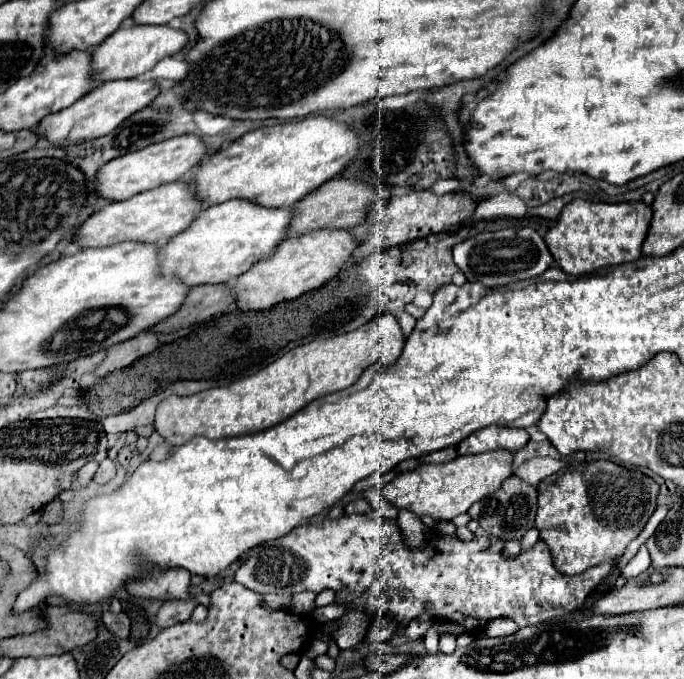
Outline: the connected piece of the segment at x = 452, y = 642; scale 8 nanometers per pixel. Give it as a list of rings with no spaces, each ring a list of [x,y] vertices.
[[[444,632],[440,634],[440,644],[438,644],[440,652],[446,652],[446,654],[452,654],[454,648],[456,648],[456,636],[450,634],[450,632]]]

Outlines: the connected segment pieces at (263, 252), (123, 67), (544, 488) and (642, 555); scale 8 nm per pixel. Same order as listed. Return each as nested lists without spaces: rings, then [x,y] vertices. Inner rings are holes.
[[[228,200],[224,204],[214,204],[200,212],[200,218],[196,218],[184,234],[178,234],[160,250],[164,270],[184,278],[188,286],[236,280],[258,260],[274,254],[286,238],[292,218],[294,212],[290,208],[266,208],[250,200]]]
[[[124,24],[104,44],[96,46],[96,62],[92,62],[92,70],[96,70],[96,78],[100,78],[100,82],[124,80],[130,76],[136,78],[152,70],[162,58],[178,54],[182,48],[186,48],[186,44],[188,34],[166,24]]]
[[[598,460],[588,466],[588,470],[560,470],[538,484],[538,514],[536,528],[540,540],[550,548],[554,568],[560,574],[580,574],[592,566],[614,560],[624,554],[626,546],[642,532],[648,518],[656,510],[658,484],[646,474],[624,468],[614,462]]]
[[[642,545],[637,554],[634,558],[624,567],[621,569],[621,575],[626,578],[627,580],[630,578],[635,578],[640,573],[647,570],[651,565],[651,559],[646,548],[646,545]]]

